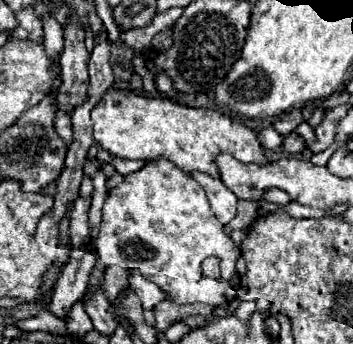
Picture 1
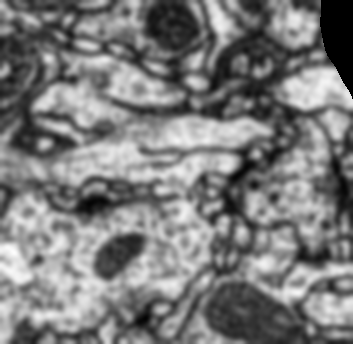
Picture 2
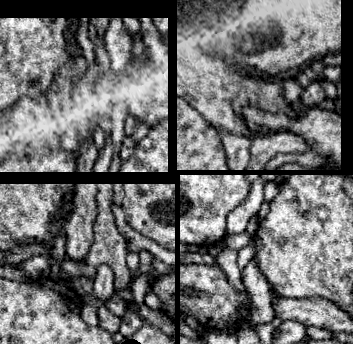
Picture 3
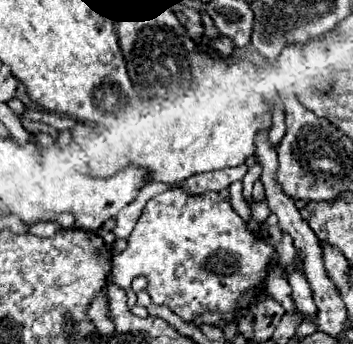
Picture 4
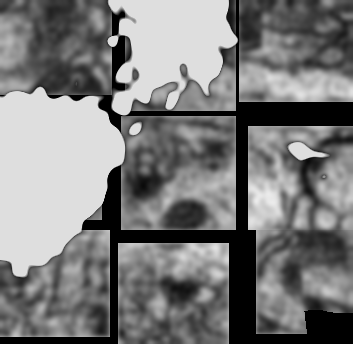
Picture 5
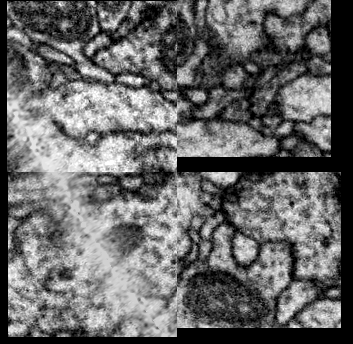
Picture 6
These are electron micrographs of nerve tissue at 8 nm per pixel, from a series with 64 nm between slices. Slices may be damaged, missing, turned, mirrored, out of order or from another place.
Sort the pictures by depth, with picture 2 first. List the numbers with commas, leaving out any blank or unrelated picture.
2, 6, 5, 4, 1, 3

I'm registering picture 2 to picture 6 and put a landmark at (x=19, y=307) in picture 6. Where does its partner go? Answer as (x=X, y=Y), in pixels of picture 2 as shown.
(x=9, y=289)

